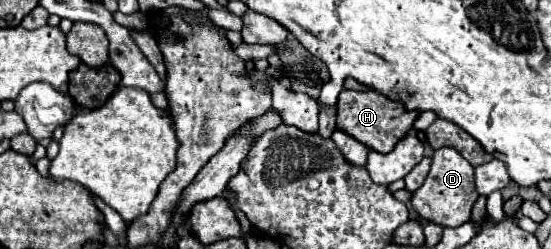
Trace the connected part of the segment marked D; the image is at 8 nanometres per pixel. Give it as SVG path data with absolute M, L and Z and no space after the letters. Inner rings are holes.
M443 147L435 151L431 171L425 177L423 185L413 193L411 205L423 221L435 221L443 227L457 227L471 219L471 209L477 197L479 193L475 191L473 165L469 165L469 161L465 161L465 157L457 153L457 149Z

